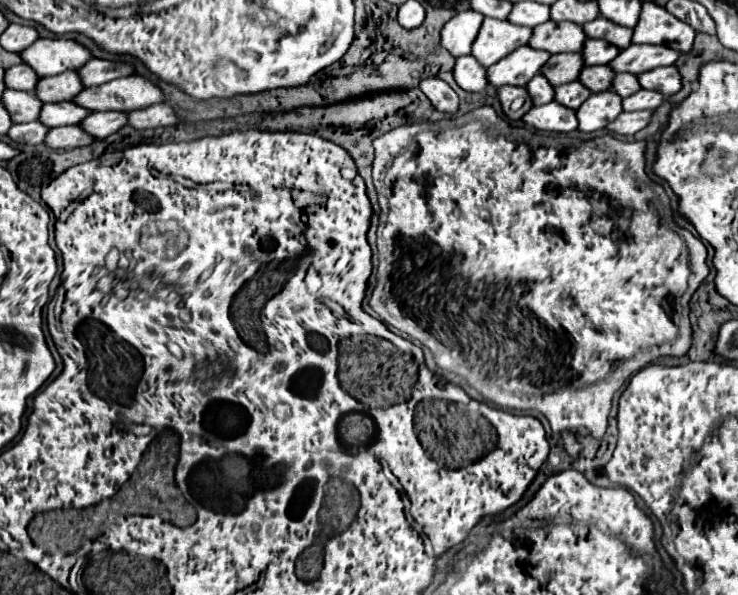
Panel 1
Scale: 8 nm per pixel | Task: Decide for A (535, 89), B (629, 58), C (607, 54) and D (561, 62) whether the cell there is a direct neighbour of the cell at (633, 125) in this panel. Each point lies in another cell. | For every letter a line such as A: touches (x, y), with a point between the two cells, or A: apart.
A: apart
B: apart
C: apart
D: apart

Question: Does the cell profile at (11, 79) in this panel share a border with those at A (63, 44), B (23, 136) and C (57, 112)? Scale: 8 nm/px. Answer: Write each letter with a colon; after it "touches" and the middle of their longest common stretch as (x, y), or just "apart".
A: touches (32, 69)
B: apart
C: apart

